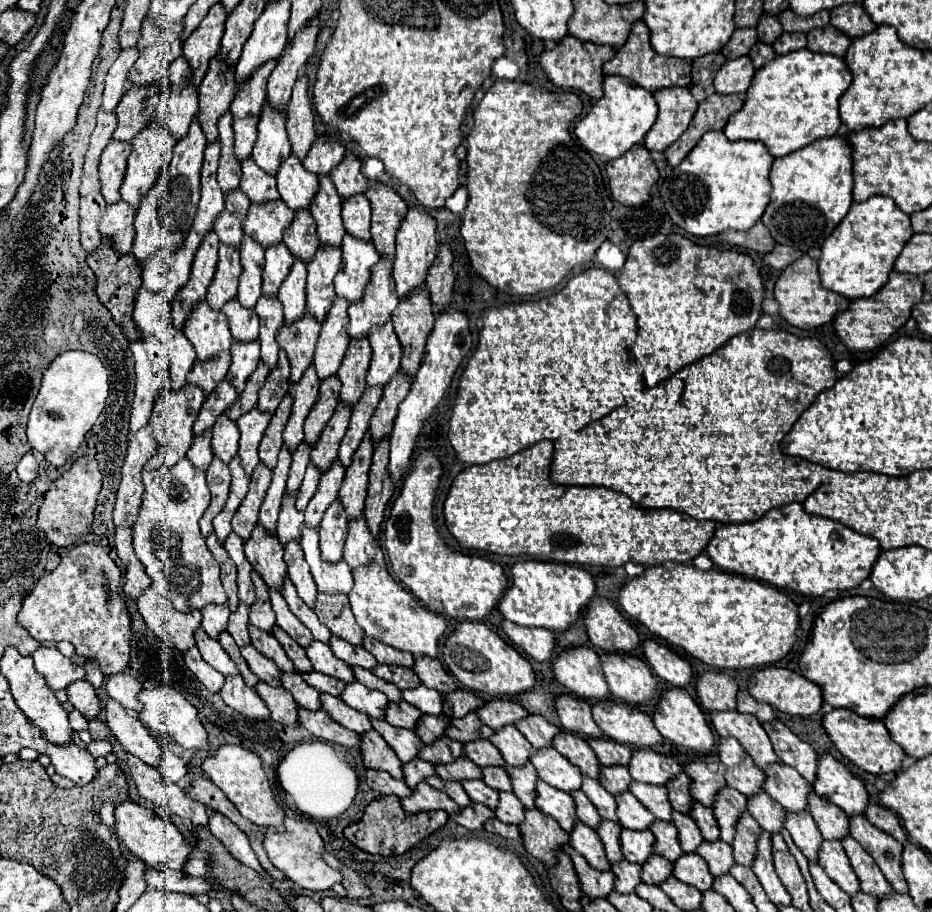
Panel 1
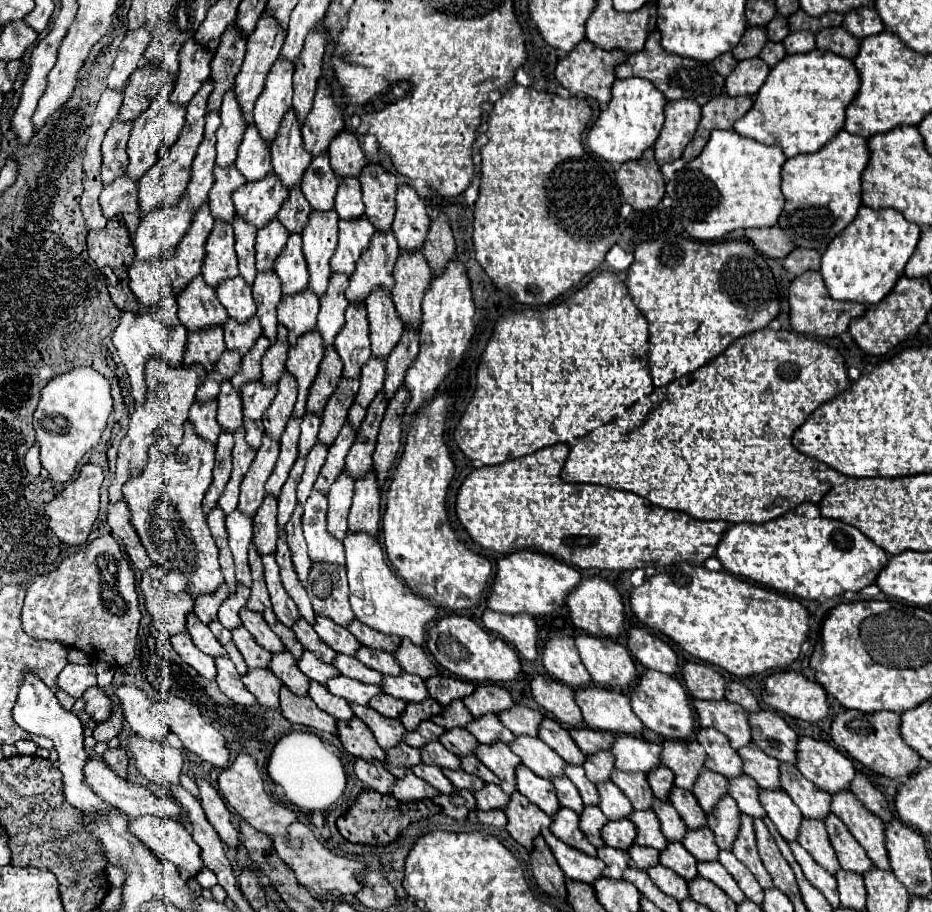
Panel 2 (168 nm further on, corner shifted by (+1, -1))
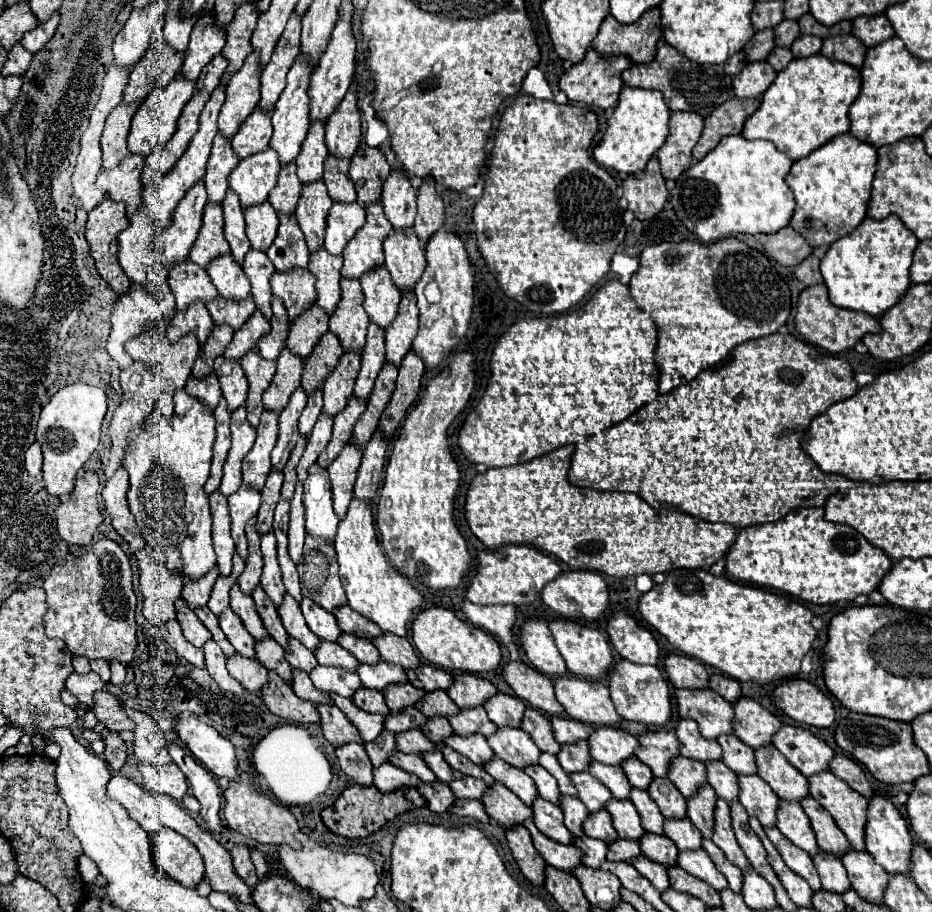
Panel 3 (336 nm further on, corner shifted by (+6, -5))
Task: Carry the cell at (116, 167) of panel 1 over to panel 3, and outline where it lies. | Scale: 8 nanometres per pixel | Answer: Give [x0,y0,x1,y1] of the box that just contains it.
[102,102,140,170]

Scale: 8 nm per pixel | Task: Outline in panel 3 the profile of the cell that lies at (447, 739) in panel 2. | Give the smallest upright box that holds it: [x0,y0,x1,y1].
[420,716,452,744]

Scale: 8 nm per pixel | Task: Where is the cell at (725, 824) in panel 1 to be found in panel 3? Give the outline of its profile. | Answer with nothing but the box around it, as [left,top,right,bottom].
[668,756,706,798]

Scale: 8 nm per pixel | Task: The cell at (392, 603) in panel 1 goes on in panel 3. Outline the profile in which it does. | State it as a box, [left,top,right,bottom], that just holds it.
[336,498,422,636]

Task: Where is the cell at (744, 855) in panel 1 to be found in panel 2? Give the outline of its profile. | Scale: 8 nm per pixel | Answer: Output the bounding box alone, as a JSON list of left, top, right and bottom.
[707,796,741,850]

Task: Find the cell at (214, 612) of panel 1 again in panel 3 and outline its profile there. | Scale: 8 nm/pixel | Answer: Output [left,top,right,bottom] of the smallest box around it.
[182,566,220,608]

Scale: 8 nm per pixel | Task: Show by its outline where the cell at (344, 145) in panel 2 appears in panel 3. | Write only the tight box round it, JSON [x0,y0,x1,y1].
[326,80,360,158]

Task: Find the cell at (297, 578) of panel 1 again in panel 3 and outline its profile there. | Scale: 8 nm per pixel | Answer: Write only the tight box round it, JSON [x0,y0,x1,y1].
[288,482,304,562]

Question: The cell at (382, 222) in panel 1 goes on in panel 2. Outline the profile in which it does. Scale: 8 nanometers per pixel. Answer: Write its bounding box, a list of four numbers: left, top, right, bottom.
[359,164,397,232]

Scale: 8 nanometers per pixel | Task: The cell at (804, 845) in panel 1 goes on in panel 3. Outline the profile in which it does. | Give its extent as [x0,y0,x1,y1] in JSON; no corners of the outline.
[738,774,778,826]

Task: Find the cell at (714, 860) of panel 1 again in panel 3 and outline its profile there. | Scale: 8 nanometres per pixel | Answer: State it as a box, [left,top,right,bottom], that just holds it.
[664,818,702,850]

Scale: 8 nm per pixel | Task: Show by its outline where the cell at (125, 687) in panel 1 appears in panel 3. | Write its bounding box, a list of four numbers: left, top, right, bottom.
[126,710,172,766]

